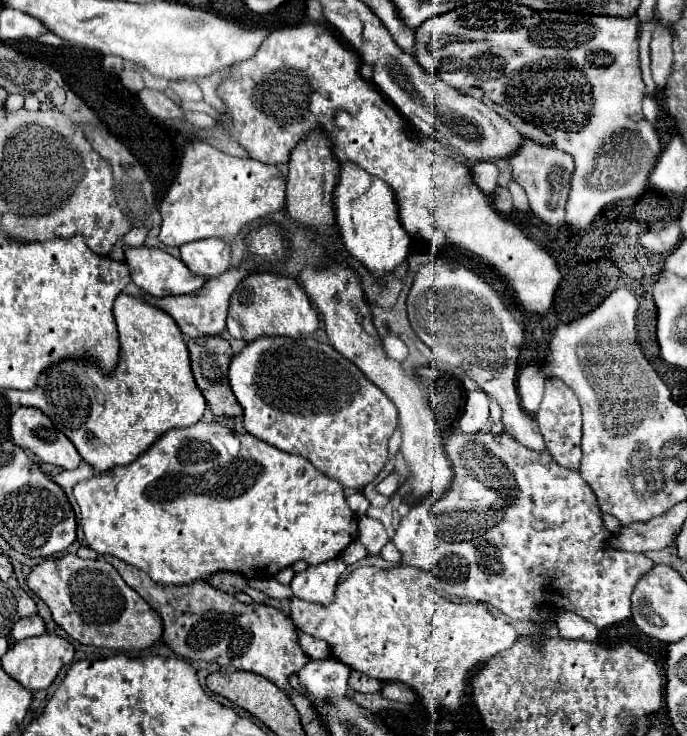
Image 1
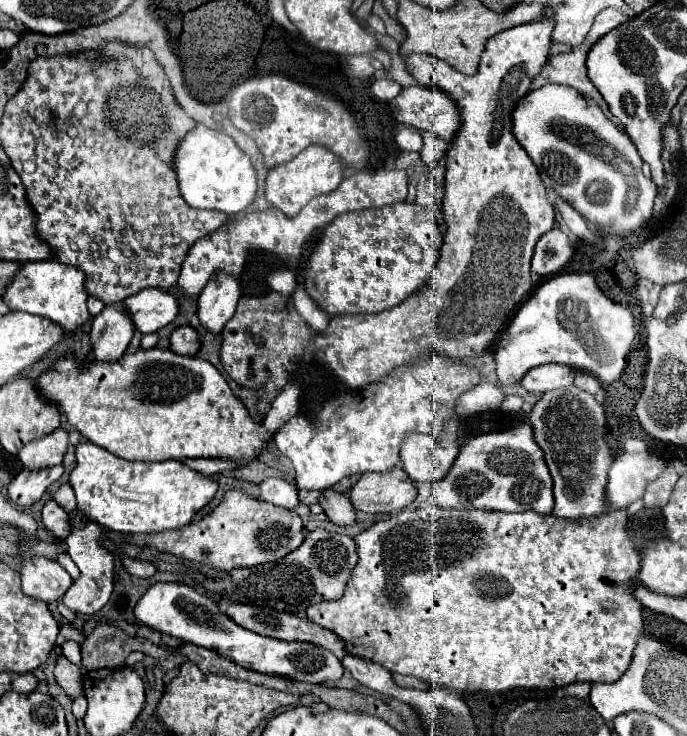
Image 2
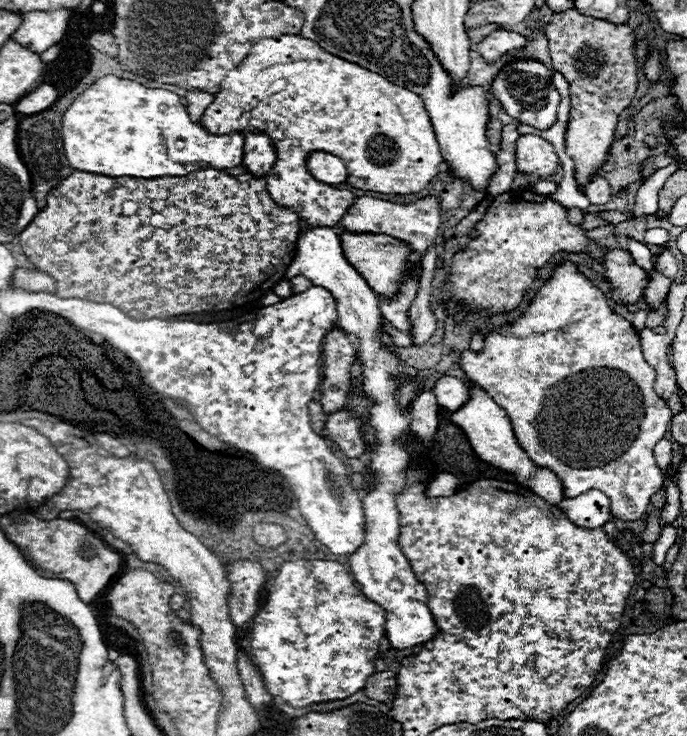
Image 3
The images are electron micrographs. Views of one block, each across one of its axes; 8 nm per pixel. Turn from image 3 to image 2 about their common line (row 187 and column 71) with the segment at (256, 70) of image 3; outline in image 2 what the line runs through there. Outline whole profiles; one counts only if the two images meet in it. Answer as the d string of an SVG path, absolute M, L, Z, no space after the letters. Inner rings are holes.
M44 260L44 262L20 262L20 268L10 278L10 284L6 286L6 292L2 296L4 304L8 304L10 310L28 312L48 320L58 322L64 328L76 330L76 326L84 324L88 320L88 292L84 288L84 274L76 268L68 268L66 264L60 264L58 260ZM138 348L134 354L124 352L116 362L94 360L88 366L82 366L72 354L60 356L54 368L42 372L34 384L38 394L52 402L86 440L132 462L254 456L270 436L270 426L266 422L252 422L244 404L232 394L224 376L210 362L196 356L180 356L172 350Z

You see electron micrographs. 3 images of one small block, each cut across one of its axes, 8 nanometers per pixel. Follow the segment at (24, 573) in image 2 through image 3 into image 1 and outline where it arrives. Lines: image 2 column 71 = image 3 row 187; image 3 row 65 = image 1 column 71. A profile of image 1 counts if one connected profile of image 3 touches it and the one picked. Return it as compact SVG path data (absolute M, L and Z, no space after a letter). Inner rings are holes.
M78 554L48 558L28 574L28 588L46 602L54 622L74 640L110 650L146 650L162 640L162 618L136 594L106 560L84 560Z

